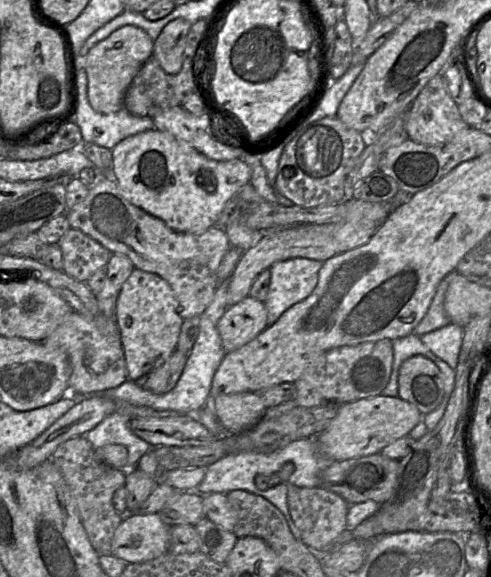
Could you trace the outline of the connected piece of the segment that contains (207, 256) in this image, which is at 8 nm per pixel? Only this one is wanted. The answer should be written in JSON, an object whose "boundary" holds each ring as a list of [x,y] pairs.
{"boundary":[[[112,161],[112,171],[100,171],[96,167],[93,168],[95,175],[96,175],[96,183],[94,186],[89,188],[89,193],[86,196],[86,198],[79,204],[75,205],[73,208],[68,209],[66,211],[66,216],[68,218],[69,224],[71,228],[80,230],[87,236],[91,237],[92,239],[99,242],[102,246],[104,246],[106,249],[108,249],[110,252],[114,253],[121,253],[126,255],[133,263],[134,267],[137,269],[140,269],[145,272],[150,272],[159,275],[161,278],[166,280],[168,284],[170,285],[171,289],[173,290],[178,303],[179,303],[179,314],[180,316],[185,320],[194,316],[201,316],[205,309],[211,304],[212,300],[214,299],[215,291],[218,286],[218,280],[217,280],[217,270],[219,268],[219,265],[224,257],[224,255],[227,253],[227,251],[230,249],[231,244],[229,242],[228,236],[226,235],[224,229],[218,225],[215,225],[208,230],[206,230],[203,233],[200,234],[192,234],[192,233],[182,233],[177,232],[169,228],[165,222],[147,212],[142,210],[141,208],[131,204],[127,199],[124,198],[124,196],[120,192],[120,187],[117,183],[116,177],[113,172],[113,161]]]}

